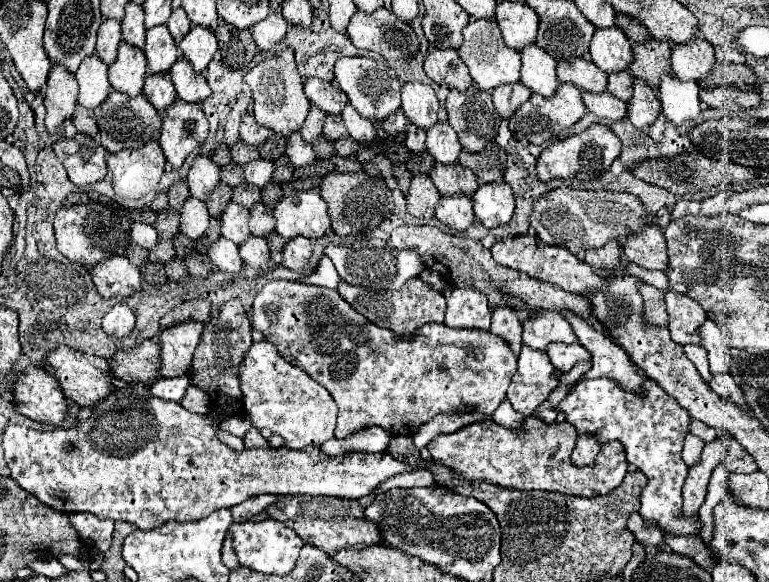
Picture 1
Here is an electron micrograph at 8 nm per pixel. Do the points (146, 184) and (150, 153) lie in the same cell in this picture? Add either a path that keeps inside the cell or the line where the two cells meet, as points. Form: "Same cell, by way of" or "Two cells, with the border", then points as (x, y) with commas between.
Same cell, by way of (142, 169)

